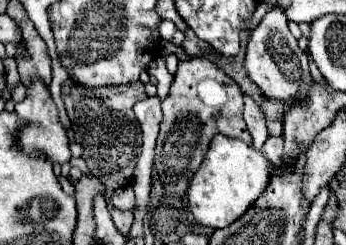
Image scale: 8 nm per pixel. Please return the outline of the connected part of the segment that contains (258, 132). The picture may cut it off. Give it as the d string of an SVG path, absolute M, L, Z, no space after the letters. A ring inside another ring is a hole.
M245 95L245 123L247 123L247 129L249 129L251 137L253 137L251 147L261 151L263 143L269 137L267 135L267 127L265 127L265 117L263 117L259 105L251 97L247 97L247 95Z

